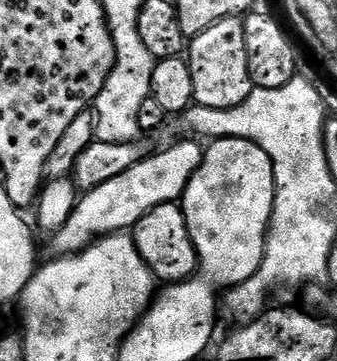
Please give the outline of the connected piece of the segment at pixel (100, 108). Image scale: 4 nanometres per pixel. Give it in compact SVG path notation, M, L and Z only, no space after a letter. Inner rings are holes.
M142 40L139 43L125 43L115 49L115 66L105 79L105 87L93 102L95 115L95 140L105 143L129 143L138 141L141 130L137 123L137 114L141 112L141 103L151 97L151 84L156 59L149 55Z

